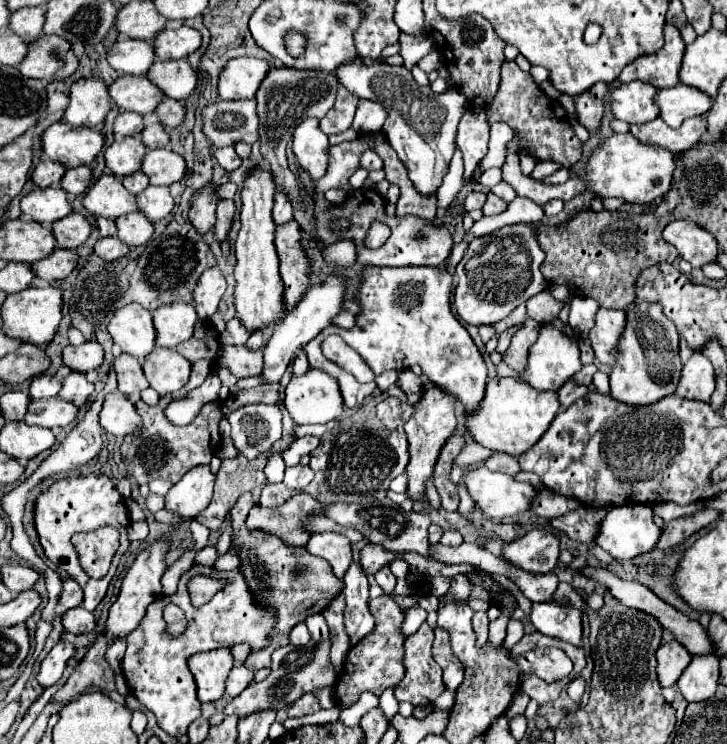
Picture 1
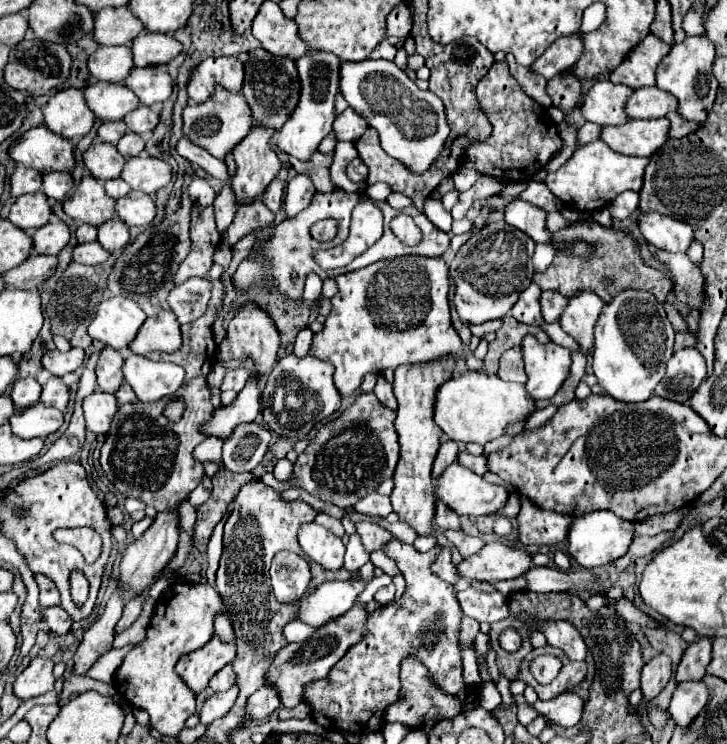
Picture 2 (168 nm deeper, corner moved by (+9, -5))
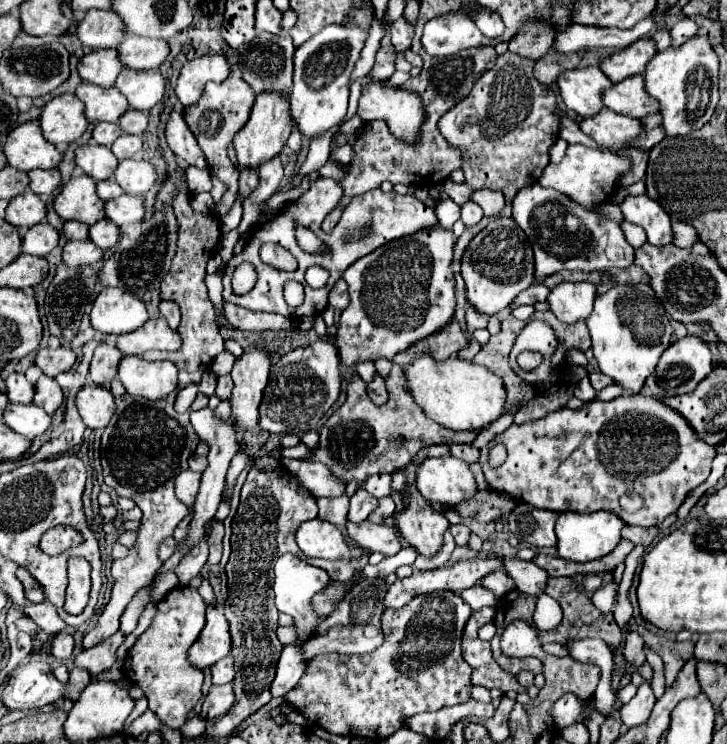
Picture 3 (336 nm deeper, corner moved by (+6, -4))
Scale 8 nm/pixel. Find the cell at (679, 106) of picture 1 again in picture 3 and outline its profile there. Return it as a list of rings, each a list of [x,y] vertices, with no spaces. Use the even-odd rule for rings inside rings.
[[[631,75],[629,79],[609,87],[609,91],[605,91],[603,103],[611,111],[633,119],[641,119],[657,111],[657,103],[653,103],[653,99],[645,93],[643,75]]]

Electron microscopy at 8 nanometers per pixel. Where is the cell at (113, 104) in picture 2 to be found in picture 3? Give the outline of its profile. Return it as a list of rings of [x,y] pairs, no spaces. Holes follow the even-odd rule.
[[[81,83],[75,95],[85,105],[85,117],[91,123],[99,121],[119,121],[119,117],[127,111],[127,99],[115,87],[97,87],[93,83]]]

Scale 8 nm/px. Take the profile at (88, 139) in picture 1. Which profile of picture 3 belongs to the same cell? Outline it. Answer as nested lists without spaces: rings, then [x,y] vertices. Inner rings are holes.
[[[27,121],[9,131],[7,141],[3,143],[3,153],[7,157],[7,165],[21,171],[53,169],[63,157],[51,143],[43,139],[37,121]]]

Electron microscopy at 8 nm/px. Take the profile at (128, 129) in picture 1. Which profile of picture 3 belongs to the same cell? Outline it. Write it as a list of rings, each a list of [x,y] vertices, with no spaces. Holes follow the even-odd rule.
[[[97,123],[93,129],[93,141],[103,147],[109,147],[119,135],[121,135],[121,129],[117,123]]]

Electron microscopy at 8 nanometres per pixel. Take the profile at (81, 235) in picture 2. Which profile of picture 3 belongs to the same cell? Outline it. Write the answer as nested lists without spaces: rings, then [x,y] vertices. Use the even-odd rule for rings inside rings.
[[[65,221],[63,223],[63,235],[67,237],[67,241],[87,239],[89,237],[89,227],[85,223],[79,223],[79,221]]]

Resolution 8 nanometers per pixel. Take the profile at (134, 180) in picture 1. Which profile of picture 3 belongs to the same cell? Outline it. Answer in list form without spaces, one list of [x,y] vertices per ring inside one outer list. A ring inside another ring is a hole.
[[[107,179],[107,181],[99,181],[99,183],[97,183],[97,195],[99,195],[103,201],[107,201],[107,199],[113,199],[113,197],[123,195],[123,191],[121,191],[121,187],[119,187],[113,179]]]

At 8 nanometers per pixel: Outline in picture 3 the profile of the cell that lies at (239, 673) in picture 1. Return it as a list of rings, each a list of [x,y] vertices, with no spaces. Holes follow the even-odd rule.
[[[227,655],[225,659],[219,659],[219,663],[215,663],[211,667],[211,675],[213,675],[213,683],[215,685],[223,685],[233,681],[235,677],[235,669],[233,669],[233,657]]]

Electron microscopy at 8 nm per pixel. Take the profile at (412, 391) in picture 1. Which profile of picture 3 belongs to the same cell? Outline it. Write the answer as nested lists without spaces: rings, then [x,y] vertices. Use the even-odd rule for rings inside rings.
[[[375,373],[373,381],[367,383],[367,395],[375,405],[383,405],[387,401],[389,395],[387,395],[387,389],[385,389],[385,381],[379,373]]]

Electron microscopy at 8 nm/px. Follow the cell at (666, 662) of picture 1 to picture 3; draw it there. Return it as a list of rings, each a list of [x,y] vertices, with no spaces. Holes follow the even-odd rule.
[[[643,683],[639,689],[637,689],[637,695],[625,703],[621,707],[621,721],[627,725],[627,727],[637,727],[637,725],[643,725],[649,715],[651,715],[651,709],[655,705],[655,695],[651,691],[651,685],[649,683]]]

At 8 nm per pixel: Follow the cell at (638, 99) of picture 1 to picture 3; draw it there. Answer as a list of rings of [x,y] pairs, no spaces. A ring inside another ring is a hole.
[[[591,65],[591,67],[563,71],[557,77],[557,85],[565,105],[577,111],[581,117],[589,117],[605,107],[601,103],[601,95],[613,83],[609,77],[603,75],[599,67]]]

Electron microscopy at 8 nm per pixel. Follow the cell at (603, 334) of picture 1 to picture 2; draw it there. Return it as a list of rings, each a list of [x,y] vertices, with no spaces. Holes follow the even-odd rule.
[[[578,292],[570,298],[566,310],[560,316],[560,326],[568,332],[578,344],[584,354],[592,354],[594,350],[594,324],[606,302],[594,292]]]

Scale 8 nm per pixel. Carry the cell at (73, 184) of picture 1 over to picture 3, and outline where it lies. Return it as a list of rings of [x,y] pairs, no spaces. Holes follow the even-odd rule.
[[[33,169],[27,173],[29,189],[39,197],[49,197],[59,187],[61,175],[57,169]]]

